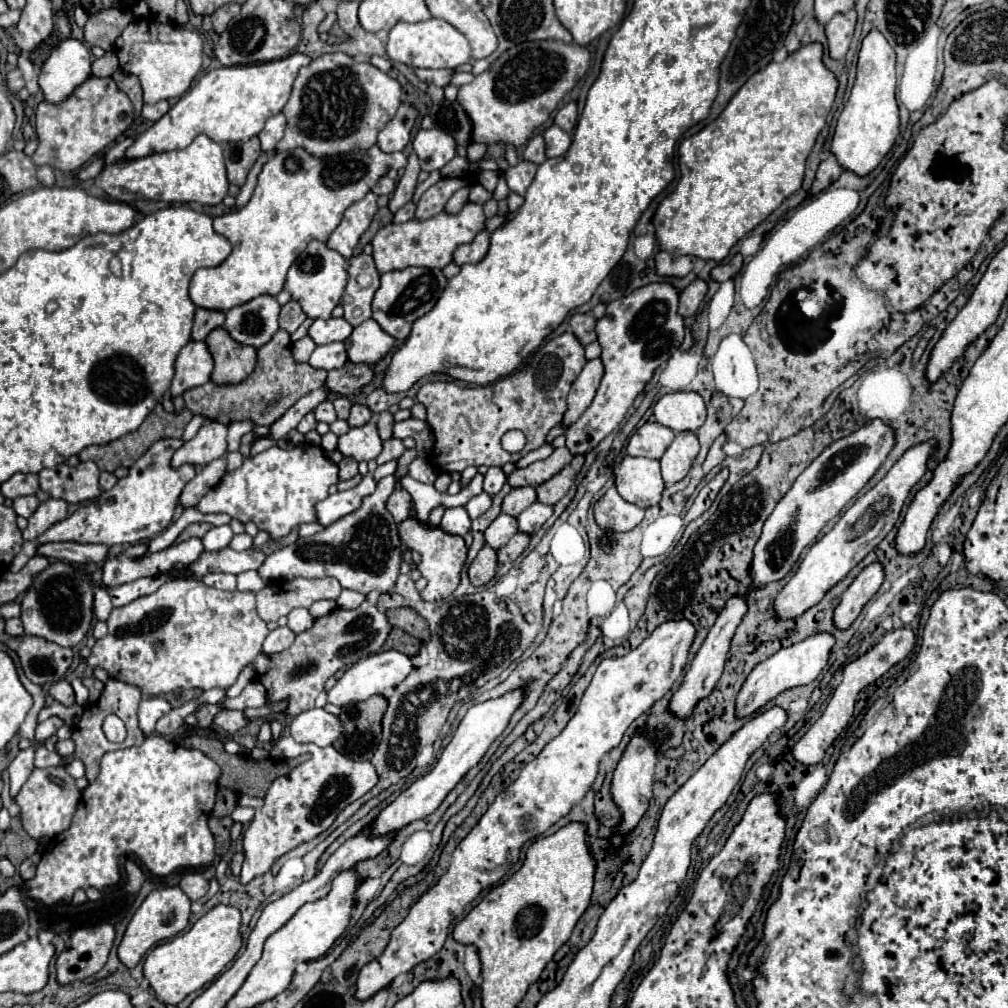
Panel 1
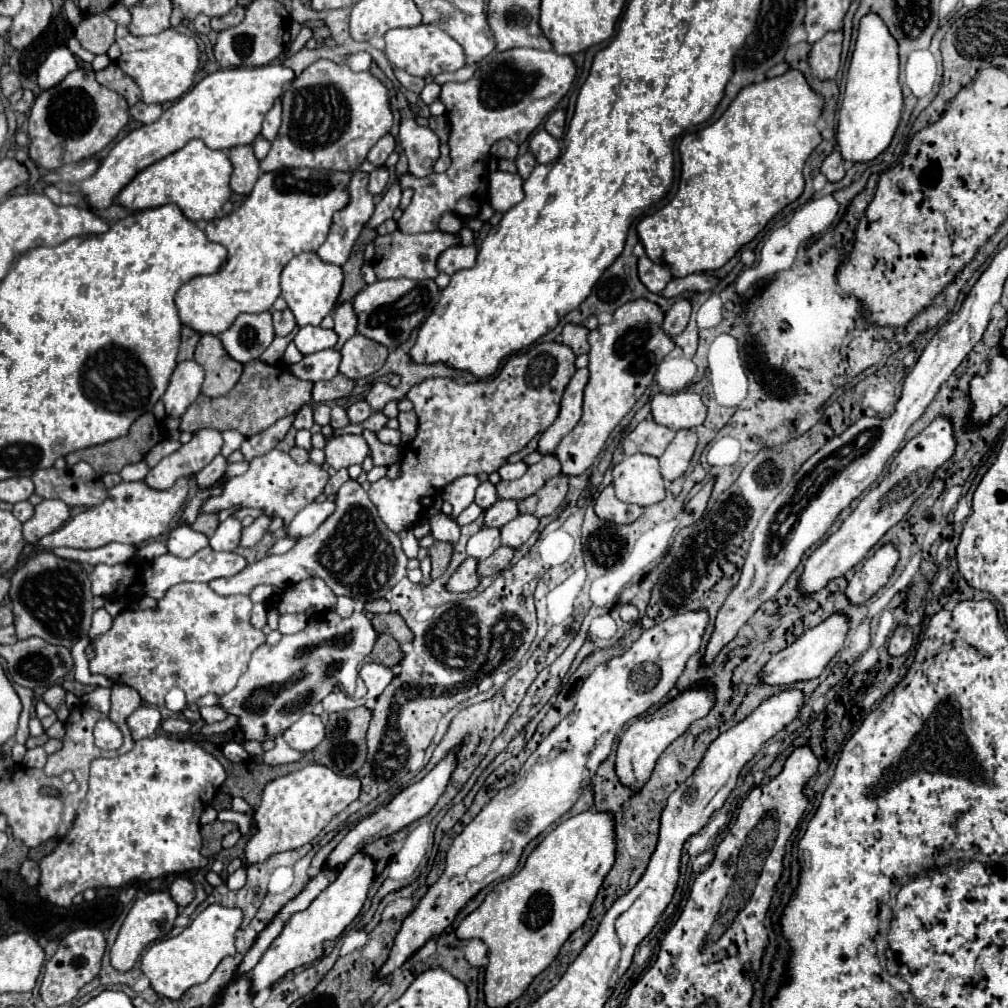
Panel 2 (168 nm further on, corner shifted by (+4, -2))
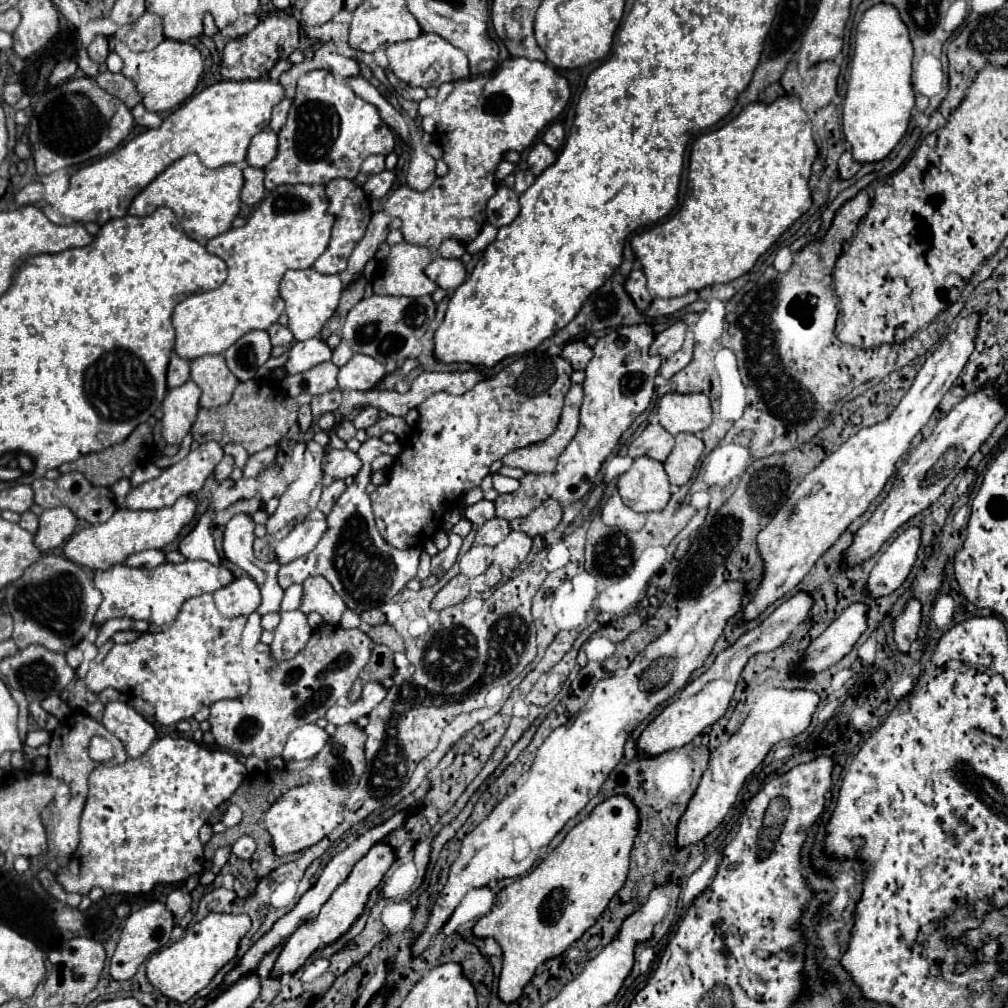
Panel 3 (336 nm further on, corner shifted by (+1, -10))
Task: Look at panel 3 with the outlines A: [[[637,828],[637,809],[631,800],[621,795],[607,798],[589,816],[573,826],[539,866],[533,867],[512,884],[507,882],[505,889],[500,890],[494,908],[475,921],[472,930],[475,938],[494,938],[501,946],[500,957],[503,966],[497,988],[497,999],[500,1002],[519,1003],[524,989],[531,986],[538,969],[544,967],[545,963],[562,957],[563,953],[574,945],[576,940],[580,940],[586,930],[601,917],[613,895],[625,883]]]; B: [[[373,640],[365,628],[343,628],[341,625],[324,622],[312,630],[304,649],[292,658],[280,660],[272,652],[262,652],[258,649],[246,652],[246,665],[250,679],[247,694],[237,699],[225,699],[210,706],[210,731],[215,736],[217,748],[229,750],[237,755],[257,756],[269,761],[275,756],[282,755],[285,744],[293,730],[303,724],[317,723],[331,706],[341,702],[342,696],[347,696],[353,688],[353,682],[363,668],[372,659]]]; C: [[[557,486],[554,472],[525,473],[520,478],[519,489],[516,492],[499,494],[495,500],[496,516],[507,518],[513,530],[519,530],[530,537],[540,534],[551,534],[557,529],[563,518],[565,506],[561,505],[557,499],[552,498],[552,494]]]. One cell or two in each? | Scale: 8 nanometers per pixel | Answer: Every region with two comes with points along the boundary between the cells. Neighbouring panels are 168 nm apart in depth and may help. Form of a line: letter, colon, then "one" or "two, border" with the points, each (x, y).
A: one
B: one
C: two, border (551, 497), (547, 497), (525, 515), (513, 517), (510, 521)

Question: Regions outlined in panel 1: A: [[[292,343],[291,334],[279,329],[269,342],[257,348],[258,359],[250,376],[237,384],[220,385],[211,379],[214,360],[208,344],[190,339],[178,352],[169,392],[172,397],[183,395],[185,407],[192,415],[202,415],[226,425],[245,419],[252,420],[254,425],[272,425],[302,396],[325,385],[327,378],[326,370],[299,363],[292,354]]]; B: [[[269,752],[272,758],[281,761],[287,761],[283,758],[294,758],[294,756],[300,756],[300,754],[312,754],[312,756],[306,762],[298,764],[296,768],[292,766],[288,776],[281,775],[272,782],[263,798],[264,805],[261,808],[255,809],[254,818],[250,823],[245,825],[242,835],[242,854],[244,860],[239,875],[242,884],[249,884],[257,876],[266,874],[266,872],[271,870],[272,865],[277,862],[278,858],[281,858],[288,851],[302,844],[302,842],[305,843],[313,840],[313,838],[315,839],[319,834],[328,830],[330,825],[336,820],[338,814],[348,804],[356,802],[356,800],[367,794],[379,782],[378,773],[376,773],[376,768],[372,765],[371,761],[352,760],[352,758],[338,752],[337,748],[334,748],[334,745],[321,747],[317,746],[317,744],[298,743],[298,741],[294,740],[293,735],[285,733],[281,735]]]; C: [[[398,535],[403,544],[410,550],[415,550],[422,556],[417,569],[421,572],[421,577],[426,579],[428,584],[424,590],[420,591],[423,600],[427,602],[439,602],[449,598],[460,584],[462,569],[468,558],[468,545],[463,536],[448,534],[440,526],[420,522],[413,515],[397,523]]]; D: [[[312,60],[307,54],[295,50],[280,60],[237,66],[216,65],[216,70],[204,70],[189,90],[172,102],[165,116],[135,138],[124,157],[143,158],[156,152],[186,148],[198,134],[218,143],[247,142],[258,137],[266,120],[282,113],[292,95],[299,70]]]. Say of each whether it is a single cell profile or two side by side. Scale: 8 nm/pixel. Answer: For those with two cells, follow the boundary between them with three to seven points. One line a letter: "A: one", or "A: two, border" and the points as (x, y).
A: two, border (211, 379), (188, 388), (183, 394)
B: one
C: one
D: one

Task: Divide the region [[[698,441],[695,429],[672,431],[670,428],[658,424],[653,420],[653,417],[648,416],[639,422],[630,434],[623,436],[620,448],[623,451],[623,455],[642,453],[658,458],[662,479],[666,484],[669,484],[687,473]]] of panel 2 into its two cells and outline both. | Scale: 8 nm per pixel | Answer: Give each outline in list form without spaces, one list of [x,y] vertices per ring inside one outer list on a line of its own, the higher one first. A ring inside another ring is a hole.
[[[648,416],[630,434],[623,436],[620,448],[623,455],[642,453],[659,459],[674,436],[675,431],[658,424],[653,417]]]
[[[695,429],[675,431],[674,438],[659,458],[660,474],[666,484],[687,473],[698,441]]]

